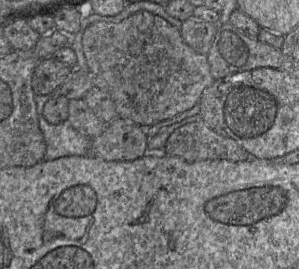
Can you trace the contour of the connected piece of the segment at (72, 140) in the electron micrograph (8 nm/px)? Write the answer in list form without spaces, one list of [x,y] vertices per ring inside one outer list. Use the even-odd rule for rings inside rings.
[[[35,95],[39,128],[46,144],[44,160],[52,161],[67,156],[90,155],[92,139],[81,135],[67,120],[53,125],[43,117],[43,107],[49,99],[50,95]]]

